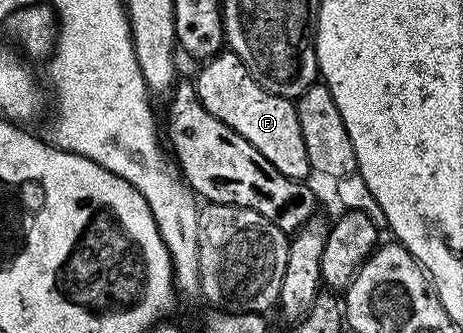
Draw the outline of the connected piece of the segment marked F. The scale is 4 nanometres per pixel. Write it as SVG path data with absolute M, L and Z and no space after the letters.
M219 52L201 63L202 71L196 79L196 87L201 104L212 116L228 128L240 132L268 164L280 168L284 176L306 180L311 177L308 152L304 148L304 136L300 136L300 116L298 107L291 99L268 92L248 72L240 56L229 52Z

